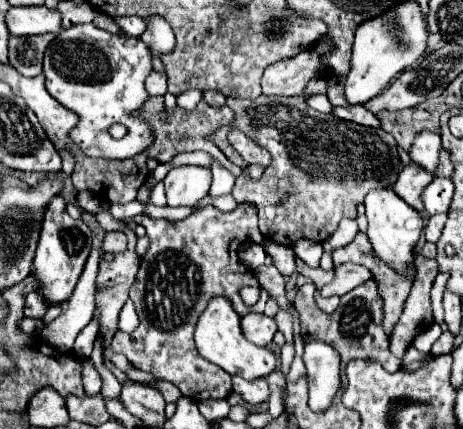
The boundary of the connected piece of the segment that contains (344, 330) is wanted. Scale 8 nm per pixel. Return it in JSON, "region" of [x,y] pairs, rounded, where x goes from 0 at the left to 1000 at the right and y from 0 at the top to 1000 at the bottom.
{"region":[[[793,653],[788,662],[762,671],[737,695],[737,709],[724,727],[698,727],[676,699],[676,657],[663,657],[646,671],[637,704],[637,723],[646,727],[650,751],[650,788],[659,802],[672,793],[698,793],[715,802],[728,821],[737,821],[737,858],[767,834],[814,834],[827,858],[842,869],[866,858],[866,839],[840,821],[840,788],[827,774],[827,704],[819,690],[819,667],[810,653]]]}

